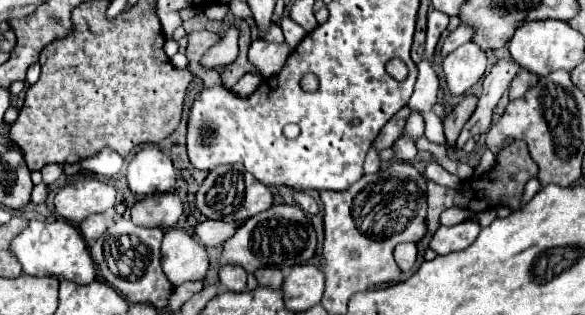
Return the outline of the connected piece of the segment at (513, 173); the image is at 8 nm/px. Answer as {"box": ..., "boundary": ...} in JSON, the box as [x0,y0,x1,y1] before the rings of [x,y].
{"box":[427,140,537,234],"boundary":[[[515,140],[511,146],[503,148],[497,156],[495,156],[495,164],[487,174],[481,176],[473,176],[465,182],[461,182],[459,188],[445,188],[435,184],[433,180],[427,180],[427,196],[429,196],[429,208],[427,208],[427,232],[433,234],[437,232],[439,224],[439,216],[443,210],[447,208],[465,208],[473,214],[481,214],[487,212],[491,208],[497,206],[509,206],[513,212],[521,208],[521,196],[523,196],[523,188],[527,184],[529,178],[537,176],[537,164],[533,162],[533,158],[529,156],[529,148],[523,140]]]}

